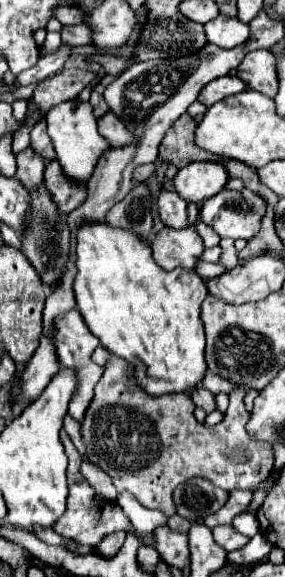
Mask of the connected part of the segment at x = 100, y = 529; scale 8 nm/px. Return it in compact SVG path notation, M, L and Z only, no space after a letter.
M62 429L60 431L61 441L64 445L65 451L67 451L67 457L69 457L69 469L67 469L67 481L69 481L69 501L67 501L67 509L63 513L63 517L53 525L53 531L57 531L59 535L63 537L69 537L77 543L83 543L83 545L91 545L91 547L97 547L107 535L115 533L115 531L125 531L125 533L133 533L141 543L143 539L137 535L135 527L131 525L131 521L125 517L125 513L121 511L121 507L115 503L115 501L105 501L101 499L99 495L95 495L93 487L81 477L79 473L79 467L81 467L81 455L77 453L75 445L71 443L69 435Z

